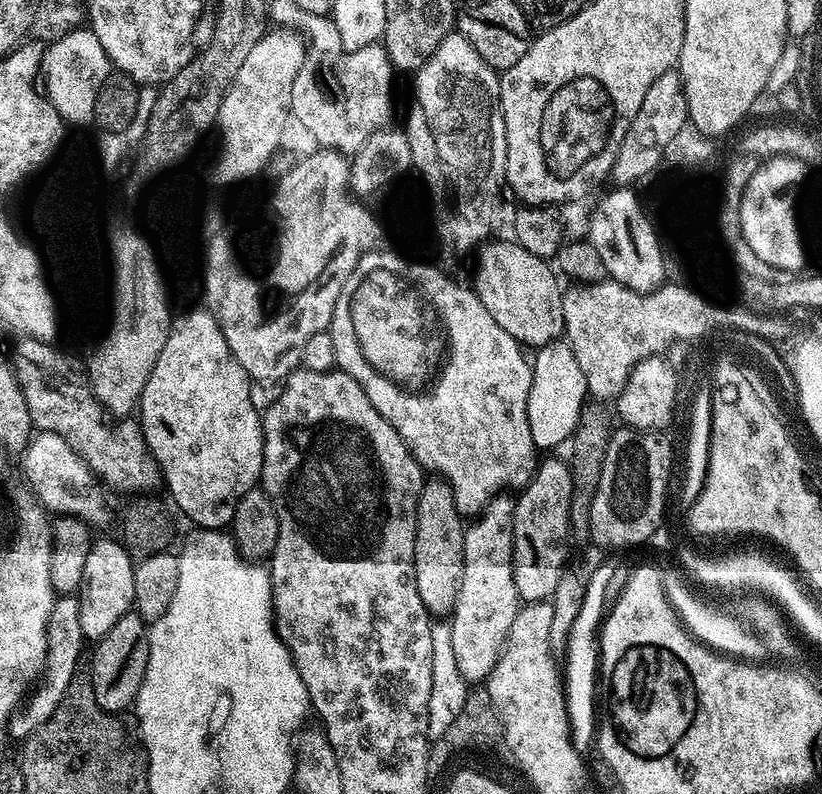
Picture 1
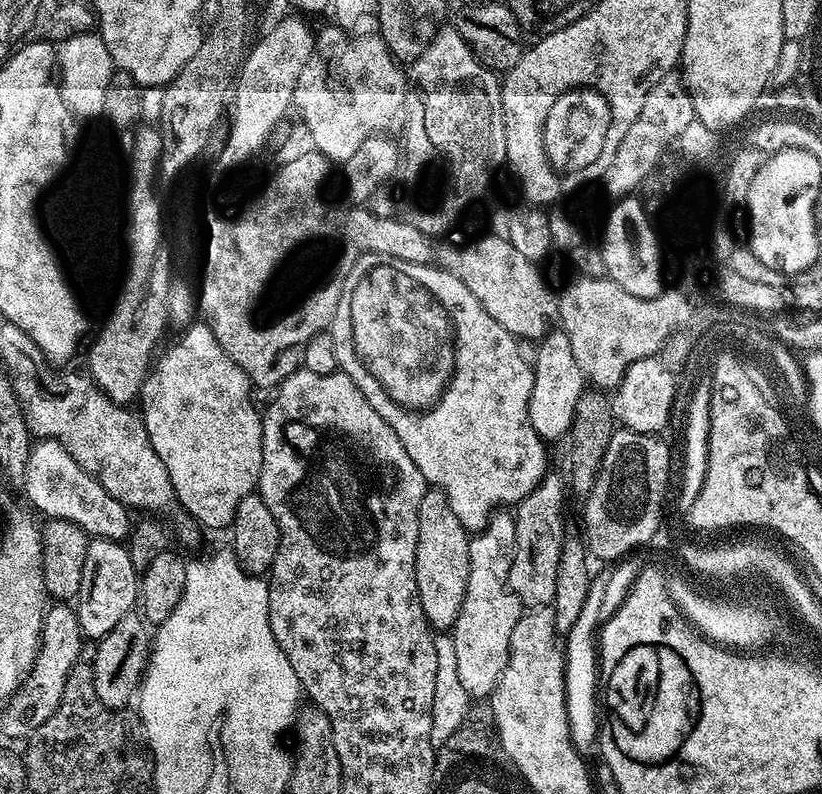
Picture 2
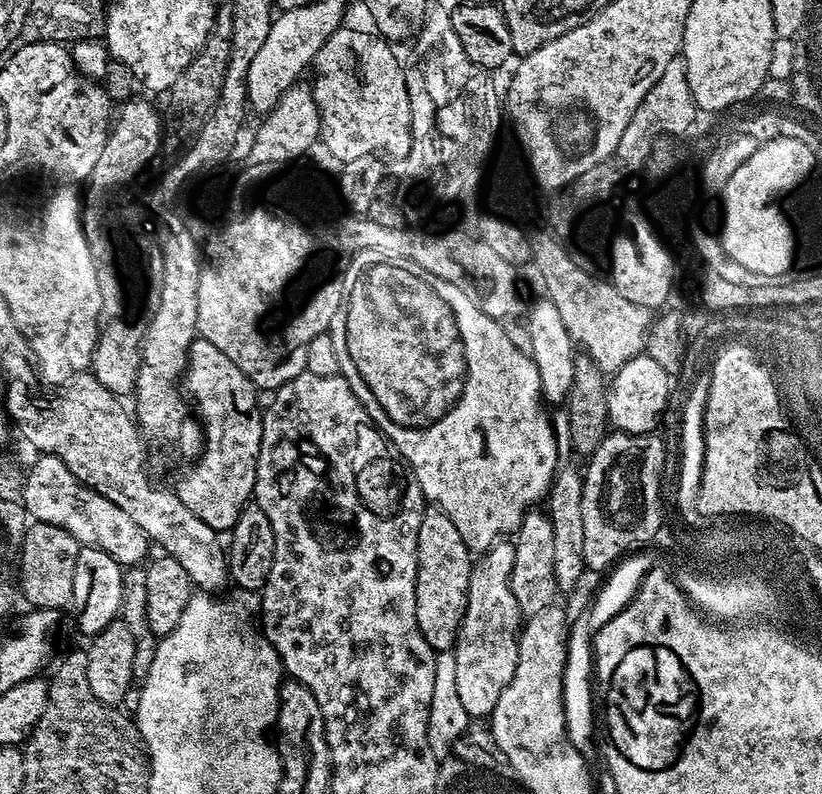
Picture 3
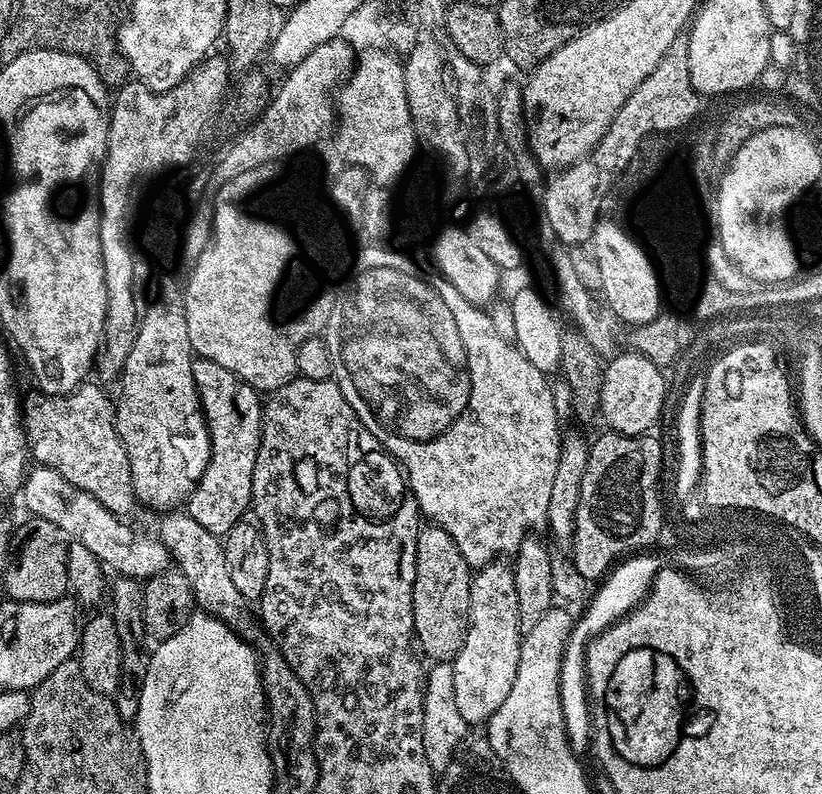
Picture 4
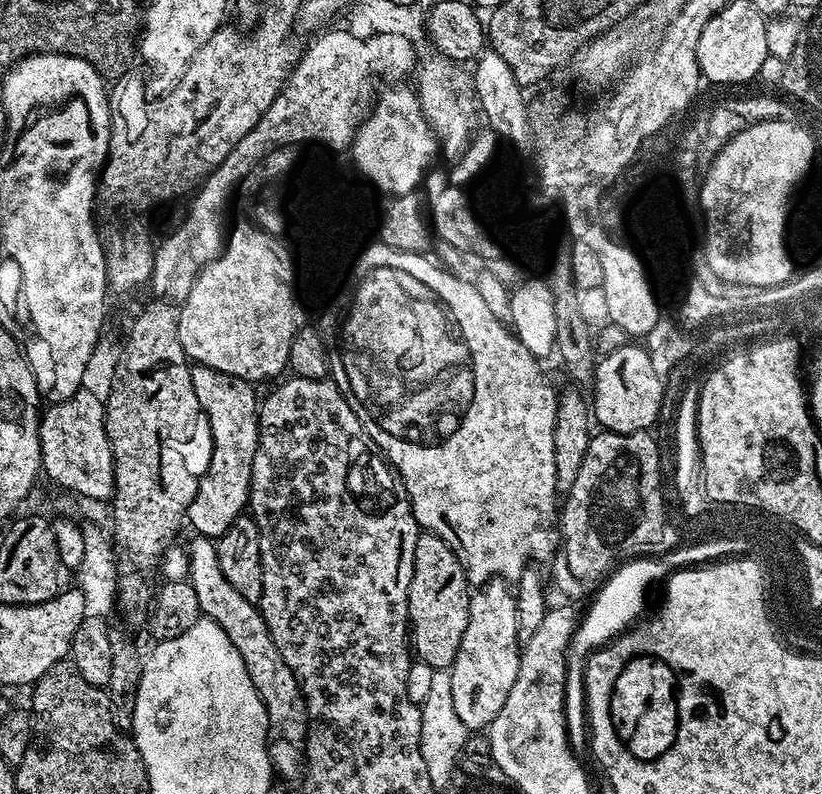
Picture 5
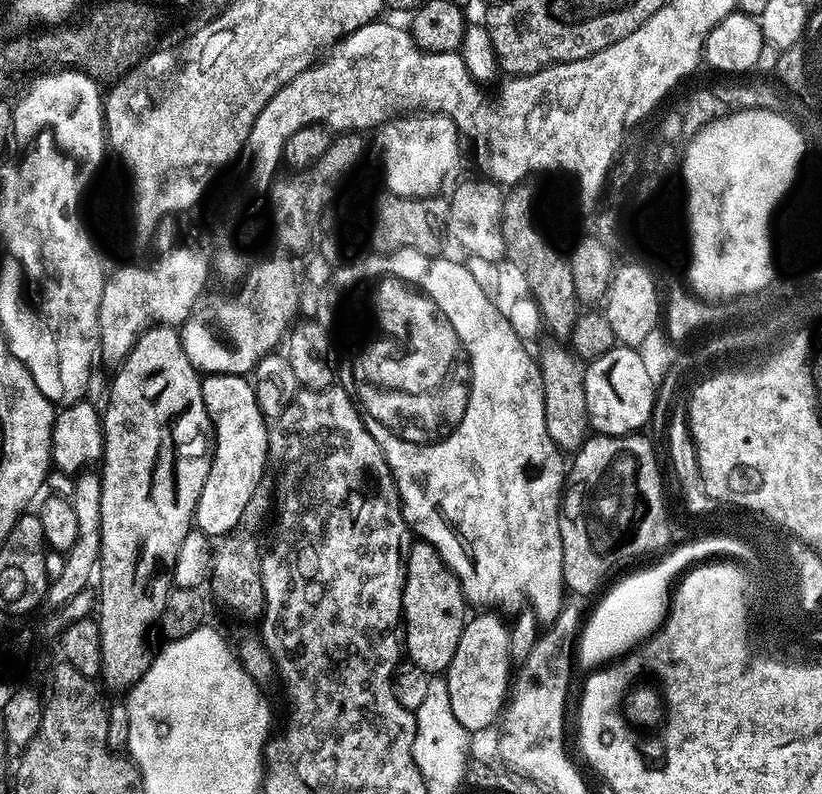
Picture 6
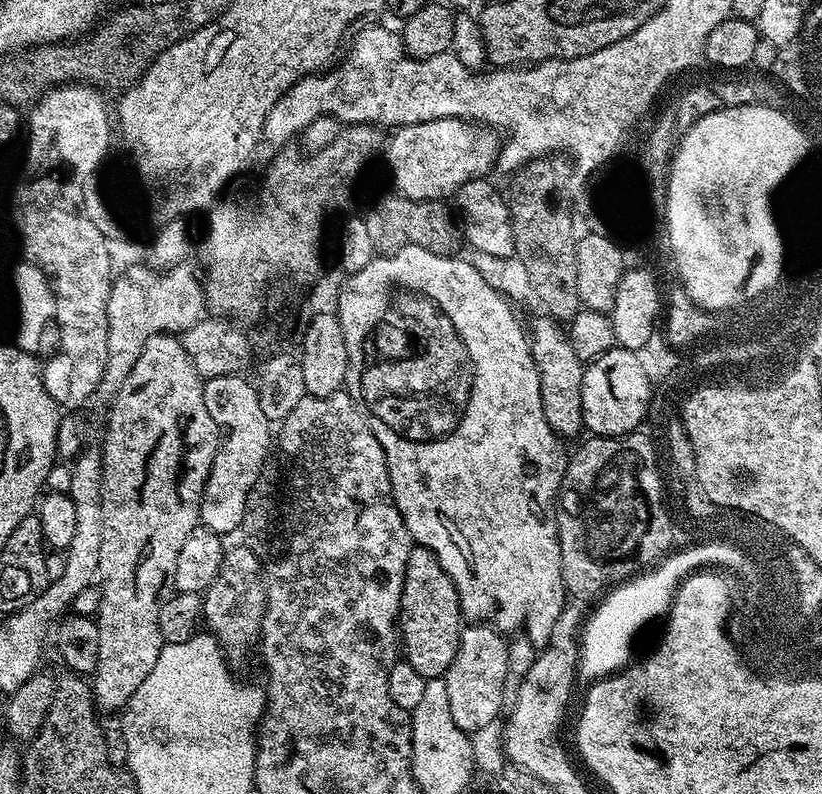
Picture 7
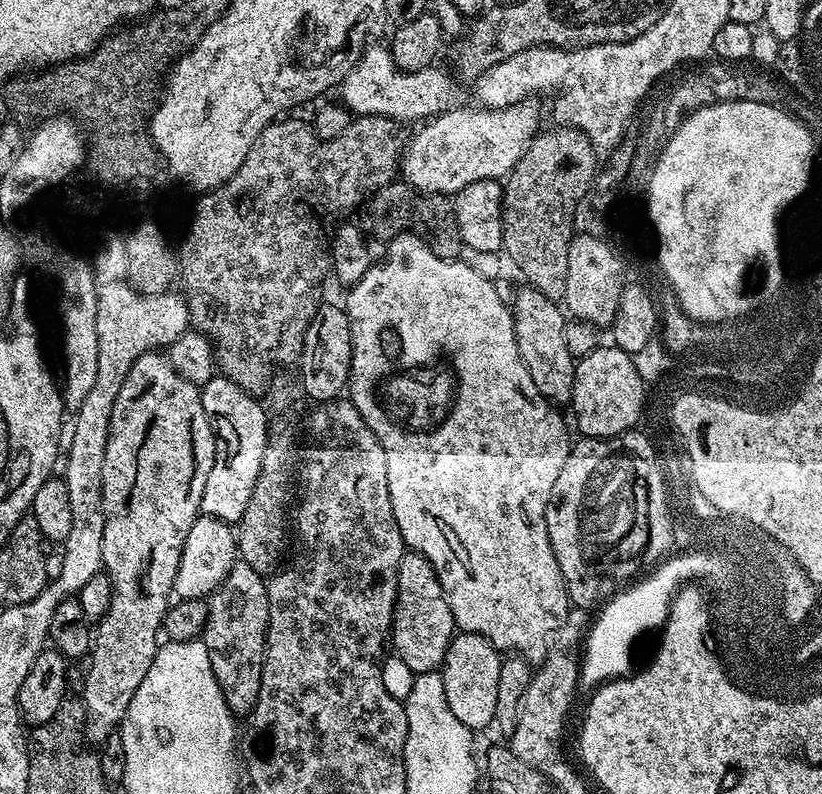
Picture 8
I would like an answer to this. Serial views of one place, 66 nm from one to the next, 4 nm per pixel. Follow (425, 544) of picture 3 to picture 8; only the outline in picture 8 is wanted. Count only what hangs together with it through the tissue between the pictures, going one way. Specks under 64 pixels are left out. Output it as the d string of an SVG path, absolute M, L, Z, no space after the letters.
M411 550L405 551L402 562L398 562L398 586L396 587L396 605L392 611L392 630L390 633L390 648L396 651L396 656L405 664L406 667L412 671L412 674L419 674L421 672L434 672L443 665L446 658L446 650L450 646L454 633L457 631L456 623L454 622L454 614L450 610L450 602L446 602L446 594L442 590L442 586L438 582L438 578L434 574L434 566L430 566L430 562L420 552L413 552Z

